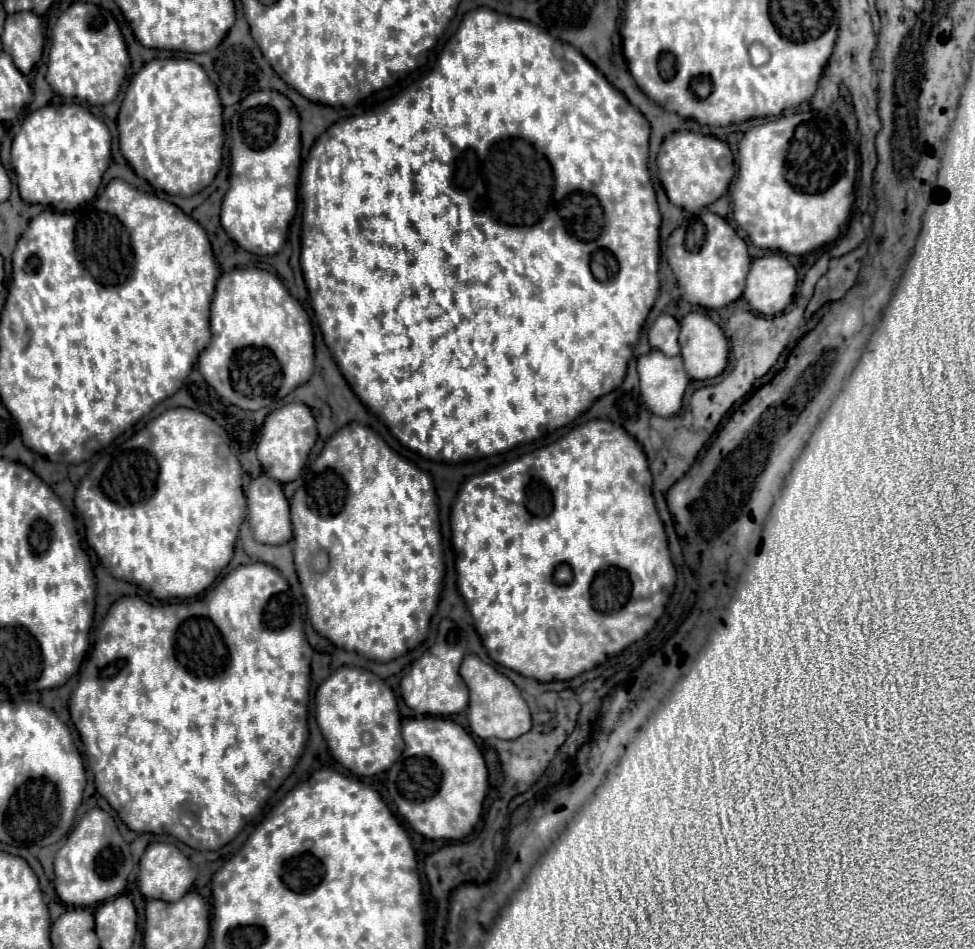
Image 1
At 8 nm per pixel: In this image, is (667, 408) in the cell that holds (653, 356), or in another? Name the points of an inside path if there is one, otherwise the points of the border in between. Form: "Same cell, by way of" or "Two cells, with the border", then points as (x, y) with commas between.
Same cell, by way of (664, 373), (672, 385)

